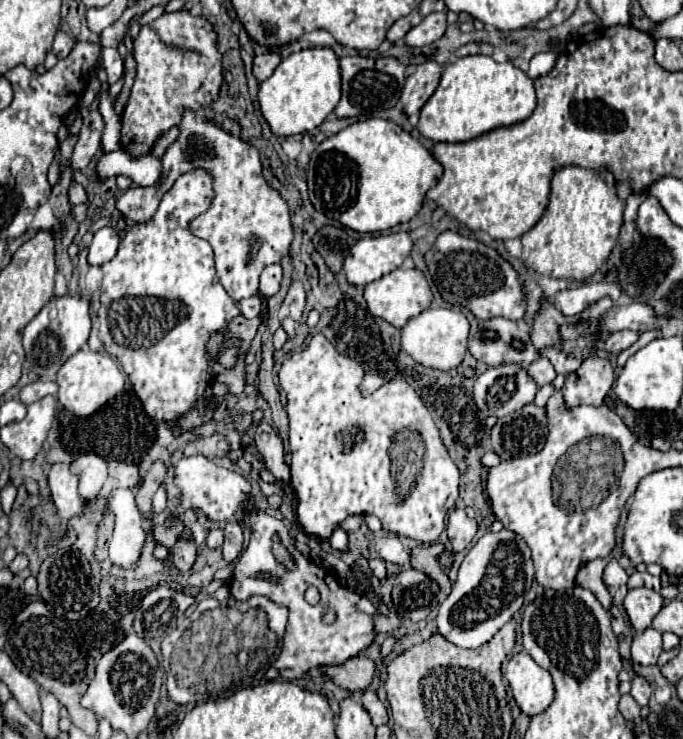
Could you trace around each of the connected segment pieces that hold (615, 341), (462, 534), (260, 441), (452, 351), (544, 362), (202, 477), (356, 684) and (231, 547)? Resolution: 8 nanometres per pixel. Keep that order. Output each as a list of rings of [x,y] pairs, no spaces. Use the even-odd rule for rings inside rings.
[[[613,331],[607,335],[607,339],[597,339],[593,347],[605,353],[621,353],[627,347],[631,347],[637,341],[637,337],[639,333],[633,333],[633,331]]]
[[[453,509],[449,513],[447,535],[453,545],[453,553],[465,551],[471,545],[471,541],[475,539],[475,533],[477,533],[477,521],[469,519],[465,515],[465,509]]]
[[[261,421],[255,429],[255,447],[263,455],[265,467],[283,483],[289,483],[289,465],[283,459],[283,443],[275,435],[273,427],[265,421]],[[283,471],[283,473],[281,473]]]
[[[427,309],[425,313],[417,315],[405,329],[401,329],[401,345],[403,349],[421,365],[439,369],[439,371],[451,371],[455,369],[467,353],[467,337],[469,337],[469,319],[457,311],[457,309]]]
[[[541,357],[539,361],[533,361],[533,363],[531,363],[531,365],[527,365],[525,369],[527,369],[527,373],[537,381],[537,385],[539,385],[539,387],[553,383],[553,379],[557,377],[557,373],[555,373],[555,369],[553,369],[551,361],[549,361],[549,359],[545,359],[545,357]]]
[[[203,455],[181,457],[175,463],[175,485],[183,493],[183,499],[181,499],[179,507],[177,507],[177,513],[191,507],[191,509],[199,509],[203,515],[207,515],[213,521],[217,521],[217,519],[233,519],[235,511],[241,505],[249,503],[247,497],[249,497],[249,491],[251,491],[251,485],[243,475],[225,469],[225,467],[213,463],[211,459],[203,457]]]
[[[355,657],[339,667],[321,667],[321,671],[327,673],[331,681],[335,681],[335,685],[357,693],[365,691],[371,685],[375,675],[375,663],[367,657]]]
[[[229,521],[225,525],[225,543],[223,543],[223,559],[233,563],[243,549],[243,529],[237,521]]]

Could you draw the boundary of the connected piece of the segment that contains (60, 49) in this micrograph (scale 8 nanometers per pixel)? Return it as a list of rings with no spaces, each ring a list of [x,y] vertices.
[[[59,31],[57,35],[55,35],[55,43],[53,43],[53,53],[57,55],[57,59],[65,59],[69,53],[71,53],[71,49],[73,49],[73,45],[75,45],[75,41],[67,35],[67,33],[63,33],[63,31]]]

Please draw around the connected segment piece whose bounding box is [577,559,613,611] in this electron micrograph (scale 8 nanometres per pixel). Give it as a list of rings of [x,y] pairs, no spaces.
[[[593,559],[585,567],[581,567],[577,573],[577,585],[581,585],[583,589],[589,589],[597,597],[597,601],[603,605],[605,611],[609,611],[613,605],[609,587],[603,581],[603,571],[605,571],[607,563],[609,563],[609,559]]]

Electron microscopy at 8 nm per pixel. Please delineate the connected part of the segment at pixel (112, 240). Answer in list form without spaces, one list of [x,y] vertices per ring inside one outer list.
[[[103,227],[95,233],[89,247],[89,265],[103,265],[111,261],[119,247],[119,233],[113,227]]]

